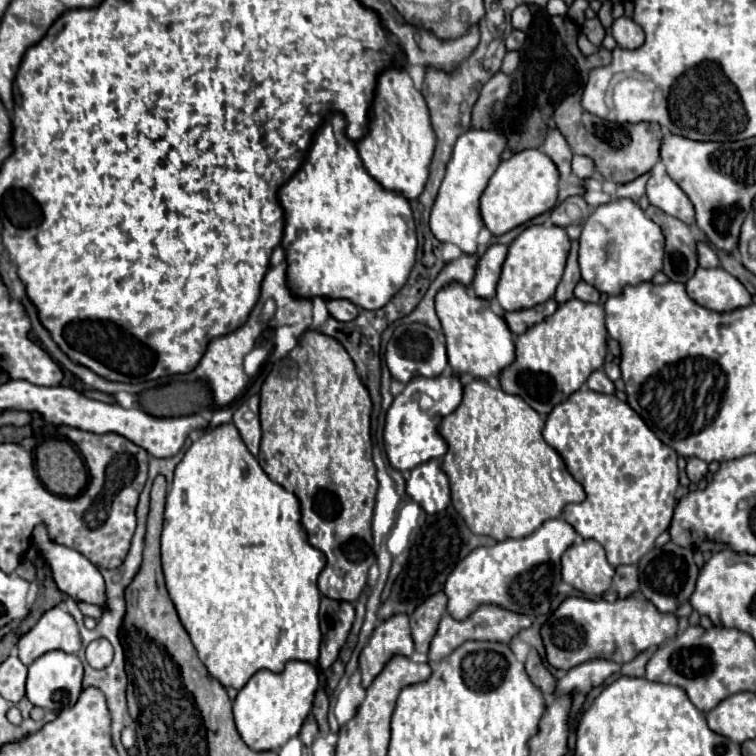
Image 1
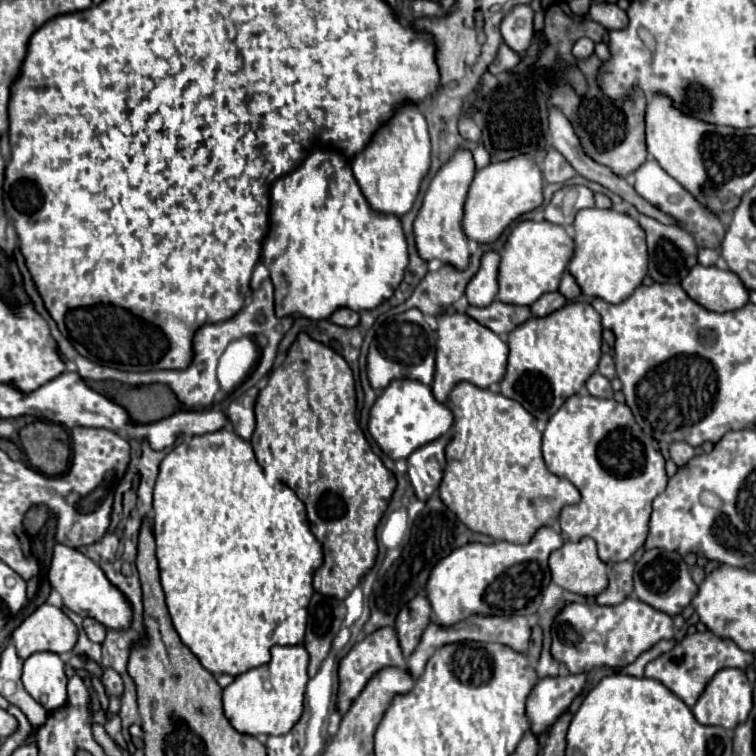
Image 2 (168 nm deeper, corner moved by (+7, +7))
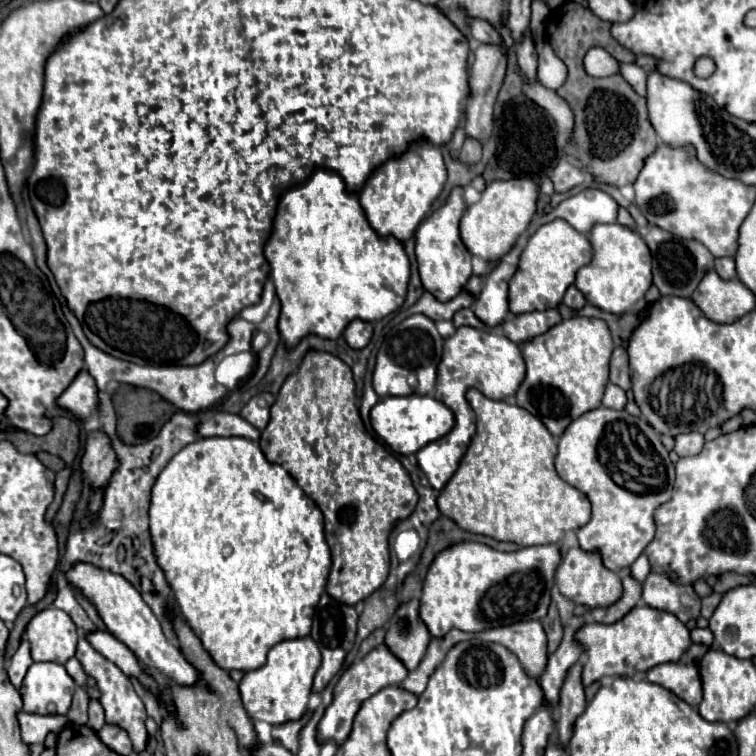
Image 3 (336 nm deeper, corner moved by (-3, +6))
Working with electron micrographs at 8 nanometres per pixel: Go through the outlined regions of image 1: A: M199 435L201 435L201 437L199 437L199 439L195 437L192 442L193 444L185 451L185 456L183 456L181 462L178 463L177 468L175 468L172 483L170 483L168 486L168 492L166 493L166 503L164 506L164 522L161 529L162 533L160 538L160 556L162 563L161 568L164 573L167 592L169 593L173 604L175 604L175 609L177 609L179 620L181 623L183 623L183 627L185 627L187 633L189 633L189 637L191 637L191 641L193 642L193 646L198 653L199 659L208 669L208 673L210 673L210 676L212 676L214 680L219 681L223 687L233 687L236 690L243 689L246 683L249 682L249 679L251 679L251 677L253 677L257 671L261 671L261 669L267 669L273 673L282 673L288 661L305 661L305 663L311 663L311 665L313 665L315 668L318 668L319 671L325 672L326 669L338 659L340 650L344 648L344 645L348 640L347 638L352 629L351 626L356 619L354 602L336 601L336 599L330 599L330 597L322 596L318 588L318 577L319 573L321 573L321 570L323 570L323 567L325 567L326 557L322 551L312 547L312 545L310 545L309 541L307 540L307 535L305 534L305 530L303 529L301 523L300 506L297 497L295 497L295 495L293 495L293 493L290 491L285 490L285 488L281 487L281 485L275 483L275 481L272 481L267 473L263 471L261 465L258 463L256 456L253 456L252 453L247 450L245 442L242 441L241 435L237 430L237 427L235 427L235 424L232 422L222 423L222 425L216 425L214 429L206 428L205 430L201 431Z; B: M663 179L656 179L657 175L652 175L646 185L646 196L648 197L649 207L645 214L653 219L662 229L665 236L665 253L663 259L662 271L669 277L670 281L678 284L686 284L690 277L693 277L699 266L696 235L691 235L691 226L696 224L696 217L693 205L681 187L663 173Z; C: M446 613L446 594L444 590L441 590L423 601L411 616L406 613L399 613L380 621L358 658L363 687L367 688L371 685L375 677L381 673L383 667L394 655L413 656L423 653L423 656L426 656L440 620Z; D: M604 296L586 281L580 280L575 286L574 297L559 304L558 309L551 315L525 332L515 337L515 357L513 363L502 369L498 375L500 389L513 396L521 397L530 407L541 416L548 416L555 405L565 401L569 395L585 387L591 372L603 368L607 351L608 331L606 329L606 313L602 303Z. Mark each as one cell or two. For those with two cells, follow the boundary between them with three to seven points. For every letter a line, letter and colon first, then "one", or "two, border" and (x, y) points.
A: two, border (322, 596), (319, 600), (320, 607), (318, 612), (321, 634), (317, 657), (318, 667)
B: two, border (651, 205), (671, 215), (691, 225)
C: two, border (410, 616), (409, 625), (415, 653)
D: two, border (574, 297), (589, 302), (601, 303)

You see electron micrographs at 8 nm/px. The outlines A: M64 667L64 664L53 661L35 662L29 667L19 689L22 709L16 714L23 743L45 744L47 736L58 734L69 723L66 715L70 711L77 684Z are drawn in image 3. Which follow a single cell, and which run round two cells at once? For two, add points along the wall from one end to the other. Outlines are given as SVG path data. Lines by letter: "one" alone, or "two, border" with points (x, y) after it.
A: two, border (21, 711), (43, 714), (65, 716)

